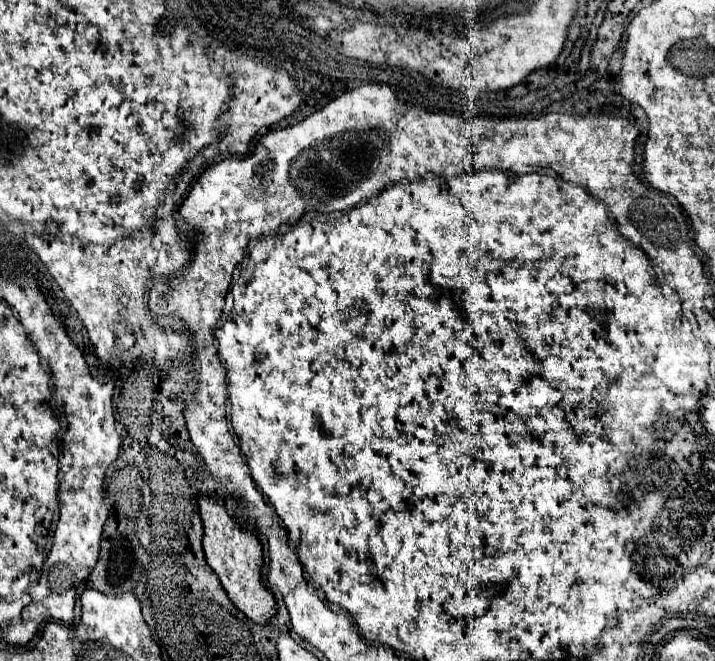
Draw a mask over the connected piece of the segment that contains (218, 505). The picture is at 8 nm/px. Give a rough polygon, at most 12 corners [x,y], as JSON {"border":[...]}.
{"border":[[199,497],[203,549],[229,599],[255,623],[275,615],[261,543],[223,501]]}

